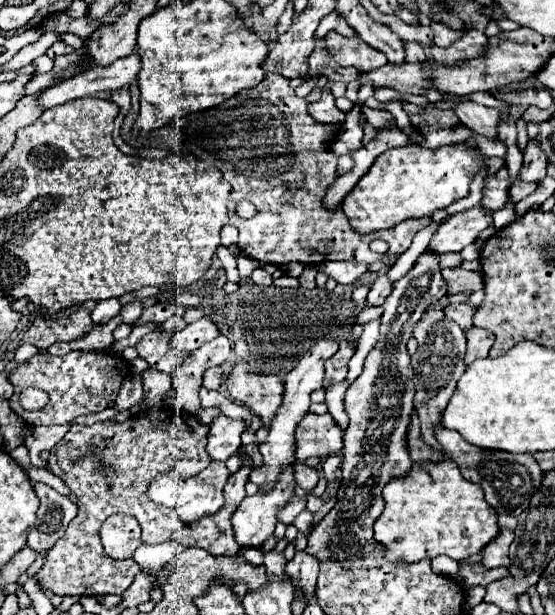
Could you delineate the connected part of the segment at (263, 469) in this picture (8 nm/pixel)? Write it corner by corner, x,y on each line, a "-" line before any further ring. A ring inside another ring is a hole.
322,339
318,341
310,353
306,353
300,363
286,375
286,389
284,389
284,401
282,405
278,407
274,419
272,419
272,425
270,425
270,433
266,437
264,443
260,443
260,455
262,455
262,465
258,469
254,469
250,473
250,481
256,483
260,487
260,491
272,491
278,483
278,475
284,471
284,467
288,465
294,465
296,463
296,457
294,457
294,451
296,451
296,441
294,441
294,431
298,427
298,423
304,419
304,415
308,413
308,407
310,407
310,393
320,389
322,387
322,381
324,381
324,363
338,351
338,341
336,339

